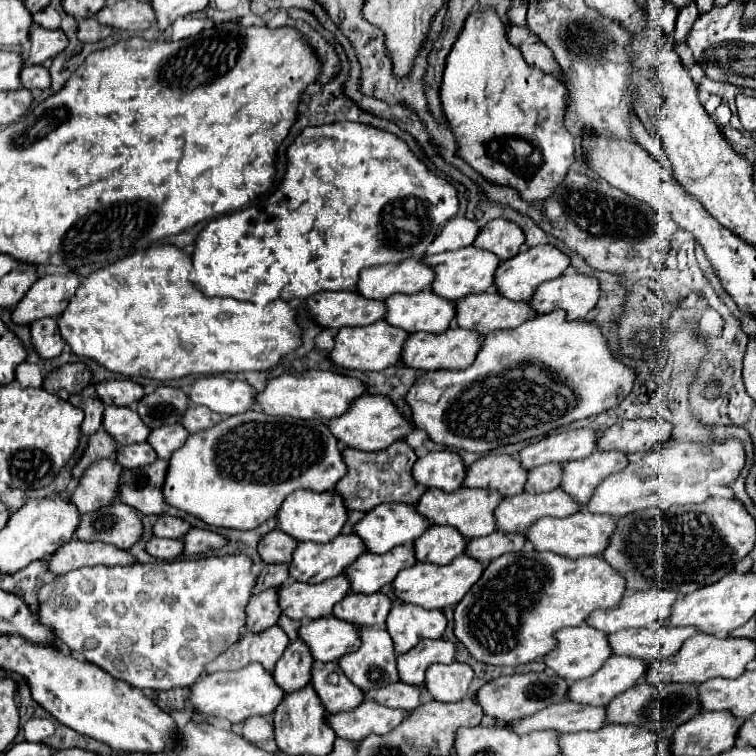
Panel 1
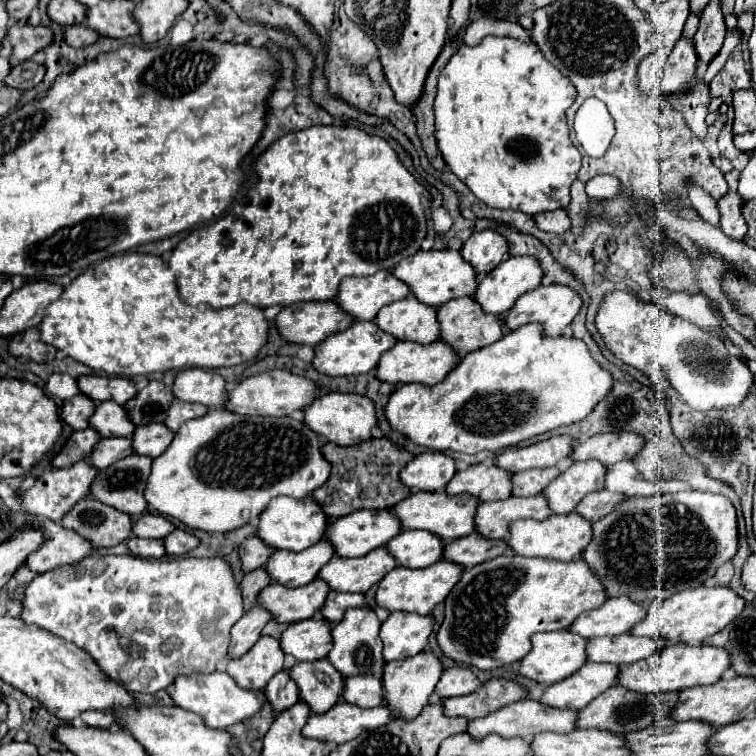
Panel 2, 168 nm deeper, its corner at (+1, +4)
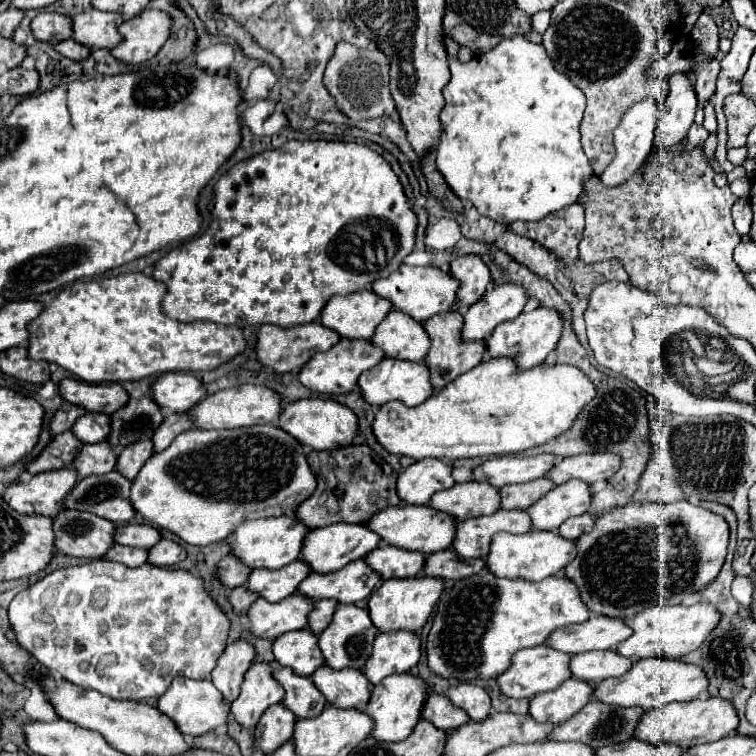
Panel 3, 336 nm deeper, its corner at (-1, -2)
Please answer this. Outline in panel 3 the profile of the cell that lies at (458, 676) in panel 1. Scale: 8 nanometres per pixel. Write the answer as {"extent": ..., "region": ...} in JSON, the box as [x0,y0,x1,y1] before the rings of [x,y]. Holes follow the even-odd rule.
{"extent":[448,684,492,722],"region":[[[458,684],[448,690],[448,696],[456,708],[462,708],[472,722],[482,722],[492,712],[490,696],[484,688],[474,684]]]}

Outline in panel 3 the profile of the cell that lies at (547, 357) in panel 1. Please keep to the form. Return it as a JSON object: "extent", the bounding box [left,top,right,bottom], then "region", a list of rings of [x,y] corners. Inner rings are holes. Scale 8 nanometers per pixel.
{"extent":[372,358,596,462],"region":[[[496,358],[480,362],[470,372],[458,376],[442,388],[438,394],[432,394],[426,402],[414,408],[406,408],[402,402],[390,402],[378,408],[372,432],[376,440],[394,456],[410,456],[414,460],[438,458],[444,462],[454,462],[458,458],[488,458],[488,456],[504,456],[524,452],[532,446],[544,444],[554,436],[566,432],[580,410],[596,396],[594,384],[586,380],[586,374],[576,366],[554,364],[550,368],[536,366],[526,372],[518,372],[512,358]]]}

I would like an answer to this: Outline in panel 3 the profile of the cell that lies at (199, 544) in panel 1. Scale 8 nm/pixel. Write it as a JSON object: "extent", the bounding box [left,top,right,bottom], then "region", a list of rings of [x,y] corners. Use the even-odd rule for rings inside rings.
{"extent":[148,540,186,566],"region":[[[160,540],[148,550],[148,562],[154,566],[174,566],[186,558],[186,550],[172,540]]]}

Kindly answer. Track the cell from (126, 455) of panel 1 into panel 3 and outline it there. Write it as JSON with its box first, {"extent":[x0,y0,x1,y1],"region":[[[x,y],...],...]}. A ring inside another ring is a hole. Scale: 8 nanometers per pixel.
{"extent":[74,442,116,478],"region":[[[108,442],[98,444],[84,444],[74,458],[74,470],[80,478],[92,474],[108,474],[116,466],[116,454],[112,452]]]}

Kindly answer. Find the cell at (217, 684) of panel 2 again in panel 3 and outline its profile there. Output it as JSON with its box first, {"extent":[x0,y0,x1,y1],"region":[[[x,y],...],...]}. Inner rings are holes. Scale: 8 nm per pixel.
{"extent":[158,676,230,736],"region":[[[176,676],[170,684],[170,688],[158,698],[158,710],[174,724],[178,724],[178,730],[186,736],[200,736],[206,732],[212,732],[216,726],[224,726],[230,714],[230,704],[222,700],[222,694],[216,690],[212,682],[206,680],[190,680],[184,676]]]}

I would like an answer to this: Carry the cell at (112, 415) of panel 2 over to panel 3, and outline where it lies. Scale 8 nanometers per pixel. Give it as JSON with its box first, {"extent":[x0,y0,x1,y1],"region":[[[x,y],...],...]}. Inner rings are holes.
{"extent":[72,414,110,444],"region":[[[84,414],[74,422],[72,434],[84,444],[102,442],[110,432],[110,416],[106,414]]]}

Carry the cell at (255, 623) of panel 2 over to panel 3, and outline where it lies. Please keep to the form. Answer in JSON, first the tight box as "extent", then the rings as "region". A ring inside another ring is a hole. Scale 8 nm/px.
{"extent":[212,640,254,704],"region":[[[244,640],[230,644],[230,648],[226,646],[224,654],[220,656],[212,672],[212,684],[220,690],[222,698],[228,704],[238,698],[240,684],[244,680],[246,670],[252,664],[252,658],[254,658],[254,648]]]}

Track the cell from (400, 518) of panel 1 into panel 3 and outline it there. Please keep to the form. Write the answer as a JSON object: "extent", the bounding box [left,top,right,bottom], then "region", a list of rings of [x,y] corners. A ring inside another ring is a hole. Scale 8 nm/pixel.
{"extent":[302,524,380,572],"region":[[[332,524],[326,528],[308,530],[306,544],[302,544],[302,560],[312,572],[334,572],[352,560],[358,560],[378,548],[380,538],[368,530],[364,524]]]}

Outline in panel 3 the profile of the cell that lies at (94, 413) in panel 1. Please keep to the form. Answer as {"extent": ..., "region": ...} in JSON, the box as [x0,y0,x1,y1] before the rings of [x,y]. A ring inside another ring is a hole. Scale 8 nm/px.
{"extent":[50,402,86,434],"region":[[[64,402],[56,414],[52,416],[50,420],[50,434],[62,434],[62,432],[68,432],[72,428],[72,424],[76,422],[76,418],[80,418],[82,414],[86,414],[82,408],[70,404],[70,402]]]}

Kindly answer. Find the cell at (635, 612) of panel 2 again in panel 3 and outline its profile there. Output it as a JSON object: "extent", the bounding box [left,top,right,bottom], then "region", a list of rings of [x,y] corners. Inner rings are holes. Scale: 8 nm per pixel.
{"extent":[546,614,632,656],"region":[[[590,614],[590,618],[582,624],[570,624],[566,628],[558,628],[558,632],[552,632],[546,638],[546,646],[572,656],[590,650],[610,650],[630,634],[632,630],[624,620]]]}

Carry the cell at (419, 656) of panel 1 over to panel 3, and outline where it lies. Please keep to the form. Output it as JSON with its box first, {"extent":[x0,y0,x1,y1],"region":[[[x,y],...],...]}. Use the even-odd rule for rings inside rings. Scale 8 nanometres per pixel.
{"extent":[366,674,428,742],"region":[[[392,674],[384,678],[378,686],[374,686],[374,692],[370,696],[370,702],[366,704],[366,714],[374,720],[372,738],[382,742],[400,742],[410,736],[416,722],[420,720],[420,708],[426,700],[428,686],[414,674]]]}

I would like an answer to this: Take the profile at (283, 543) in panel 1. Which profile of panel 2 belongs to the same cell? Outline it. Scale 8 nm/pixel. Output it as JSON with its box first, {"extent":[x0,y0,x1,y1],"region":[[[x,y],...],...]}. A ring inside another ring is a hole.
{"extent":[240,536,276,572],"region":[[[250,536],[240,544],[240,558],[242,558],[242,570],[250,572],[256,568],[262,568],[264,562],[268,562],[268,558],[272,556],[272,552],[276,550],[268,550],[268,546],[264,546],[264,542],[260,542],[260,538]]]}

